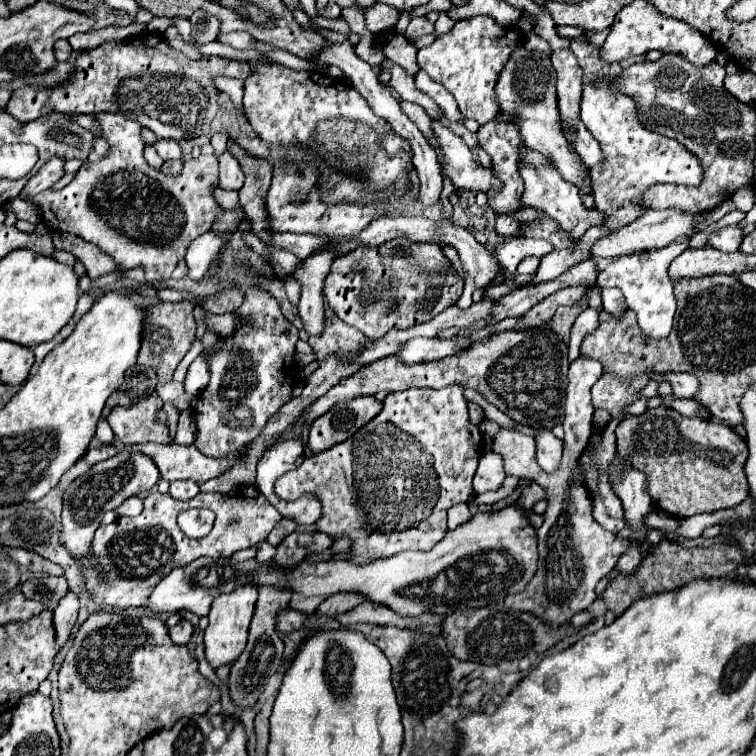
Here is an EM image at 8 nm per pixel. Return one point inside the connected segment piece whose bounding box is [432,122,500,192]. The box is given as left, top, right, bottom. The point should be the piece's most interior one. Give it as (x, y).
(457, 165)

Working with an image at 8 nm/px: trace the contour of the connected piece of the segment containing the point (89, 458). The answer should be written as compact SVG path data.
M104 444L104 446L100 446L100 448L92 448L92 450L88 450L88 452L84 454L84 460L86 460L90 466L94 466L96 462L108 460L108 458L116 456L118 452L120 452L118 446L114 446L114 444Z

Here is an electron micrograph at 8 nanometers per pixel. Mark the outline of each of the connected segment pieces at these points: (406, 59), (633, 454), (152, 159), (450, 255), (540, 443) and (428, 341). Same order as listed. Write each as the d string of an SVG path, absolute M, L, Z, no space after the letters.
M394 36L392 40L388 40L384 44L384 56L392 62L396 62L398 66L402 66L406 70L408 76L416 76L420 66L416 62L416 54L418 54L418 48L414 44L410 44L404 36Z
M660 406L652 412L626 418L616 428L616 436L618 454L628 456L632 466L648 476L654 506L674 518L734 508L750 494L744 474L748 446L728 424L686 418L672 408Z
M153 143L146 145L146 148L144 150L144 157L148 164L157 170L160 170L164 163L164 160L158 155L156 150L154 149Z
M444 246L442 248L444 255L450 260L452 266L454 267L454 269L456 269L458 271L458 273L463 277L463 279L465 280L466 278L466 272L463 269L462 263L460 261L459 255L456 251L455 248L451 247L451 246Z
M540 428L534 436L536 440L536 460L544 472L554 472L562 460L562 440L552 434L552 430Z
M416 338L410 344L404 344L396 356L406 364L420 364L430 360L442 360L466 350L456 342L456 338Z

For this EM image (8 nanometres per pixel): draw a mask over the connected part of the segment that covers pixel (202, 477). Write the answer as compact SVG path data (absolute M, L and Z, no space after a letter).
M136 444L122 448L128 452L140 452L146 454L160 470L162 478L174 482L174 480L194 480L198 484L204 484L210 478L220 476L226 472L244 452L244 448L236 456L228 456L228 460L212 460L210 456L204 456L198 452L196 446L178 446L178 444Z

